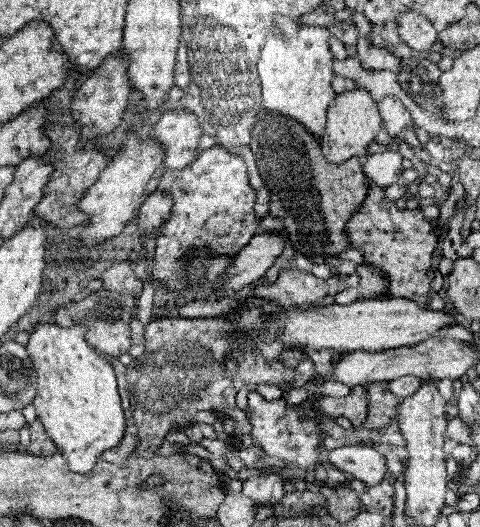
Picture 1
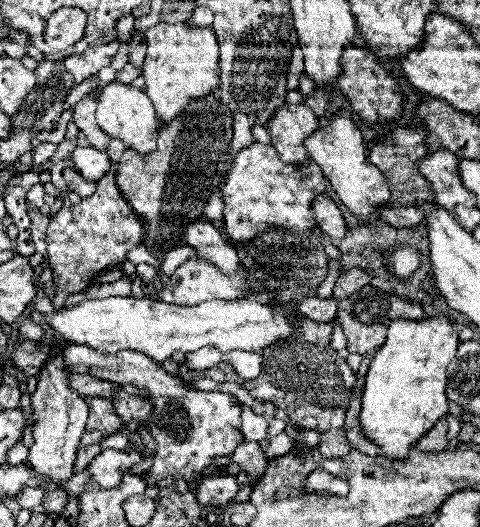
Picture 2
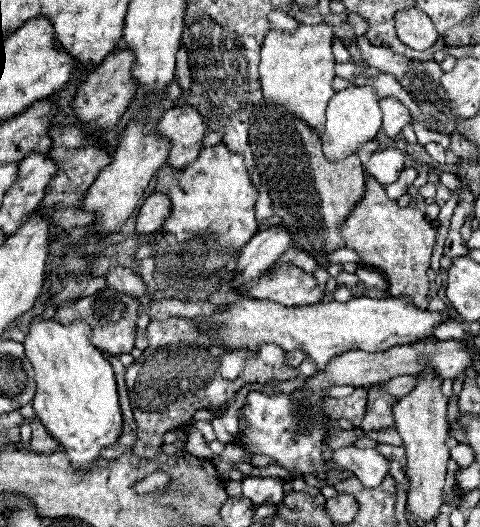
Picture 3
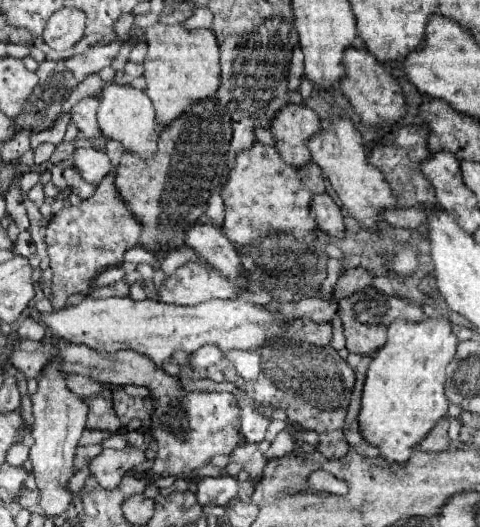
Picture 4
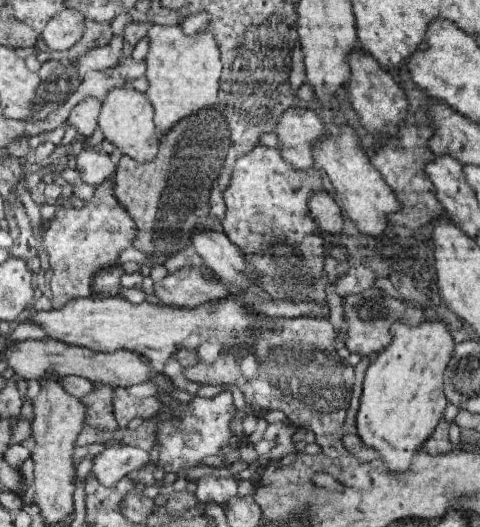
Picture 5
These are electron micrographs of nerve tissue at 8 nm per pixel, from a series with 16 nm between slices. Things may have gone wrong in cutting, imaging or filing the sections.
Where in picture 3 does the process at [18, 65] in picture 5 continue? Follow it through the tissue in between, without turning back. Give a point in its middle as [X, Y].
[470, 79]

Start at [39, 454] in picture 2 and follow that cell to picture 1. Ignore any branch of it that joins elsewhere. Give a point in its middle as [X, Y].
[421, 417]

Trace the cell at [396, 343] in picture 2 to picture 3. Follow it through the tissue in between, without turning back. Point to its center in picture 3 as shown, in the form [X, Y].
[75, 398]

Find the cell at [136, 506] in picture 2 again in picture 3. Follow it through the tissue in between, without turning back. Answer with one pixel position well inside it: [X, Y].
[341, 508]

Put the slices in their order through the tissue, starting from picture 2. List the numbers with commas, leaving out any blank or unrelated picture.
2, 4, 3, 5, 1

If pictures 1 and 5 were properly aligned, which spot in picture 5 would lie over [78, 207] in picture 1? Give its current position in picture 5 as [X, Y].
[401, 207]

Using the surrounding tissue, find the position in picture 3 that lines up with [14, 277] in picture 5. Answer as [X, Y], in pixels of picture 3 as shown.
[465, 277]

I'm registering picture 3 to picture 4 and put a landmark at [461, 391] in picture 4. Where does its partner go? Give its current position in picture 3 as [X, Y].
[18, 391]

